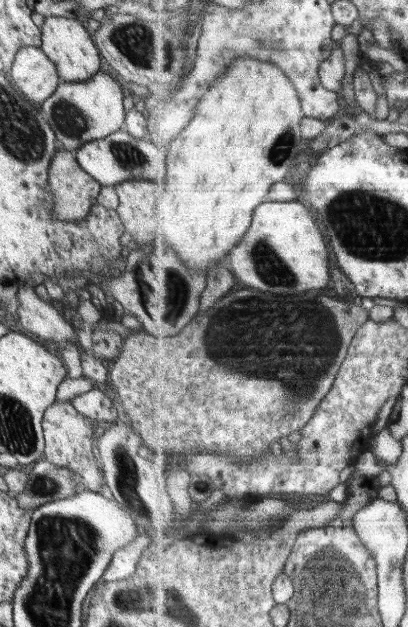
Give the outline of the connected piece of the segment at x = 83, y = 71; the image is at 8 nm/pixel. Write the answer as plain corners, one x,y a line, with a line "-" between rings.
46,17
41,29
42,43
40,49
56,64
60,82
81,82
91,78
100,69
98,48
93,42
92,34
84,23
66,17

